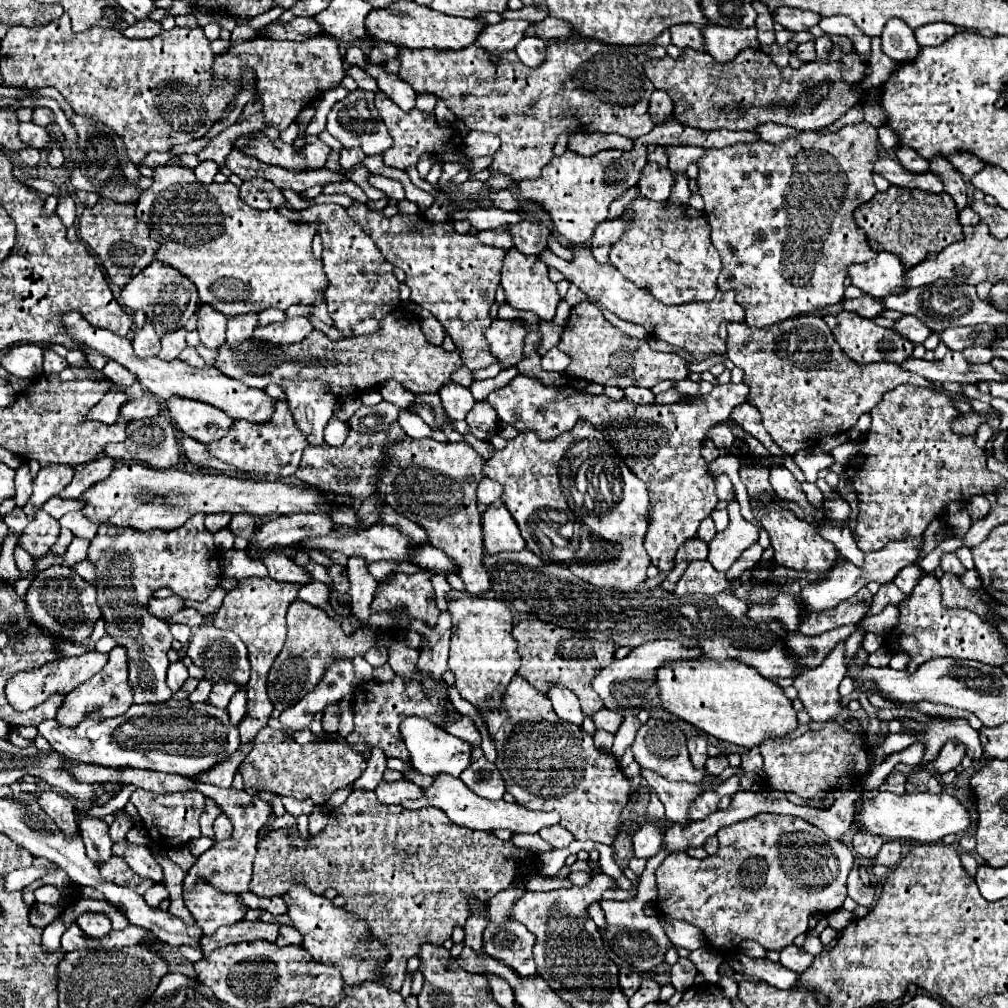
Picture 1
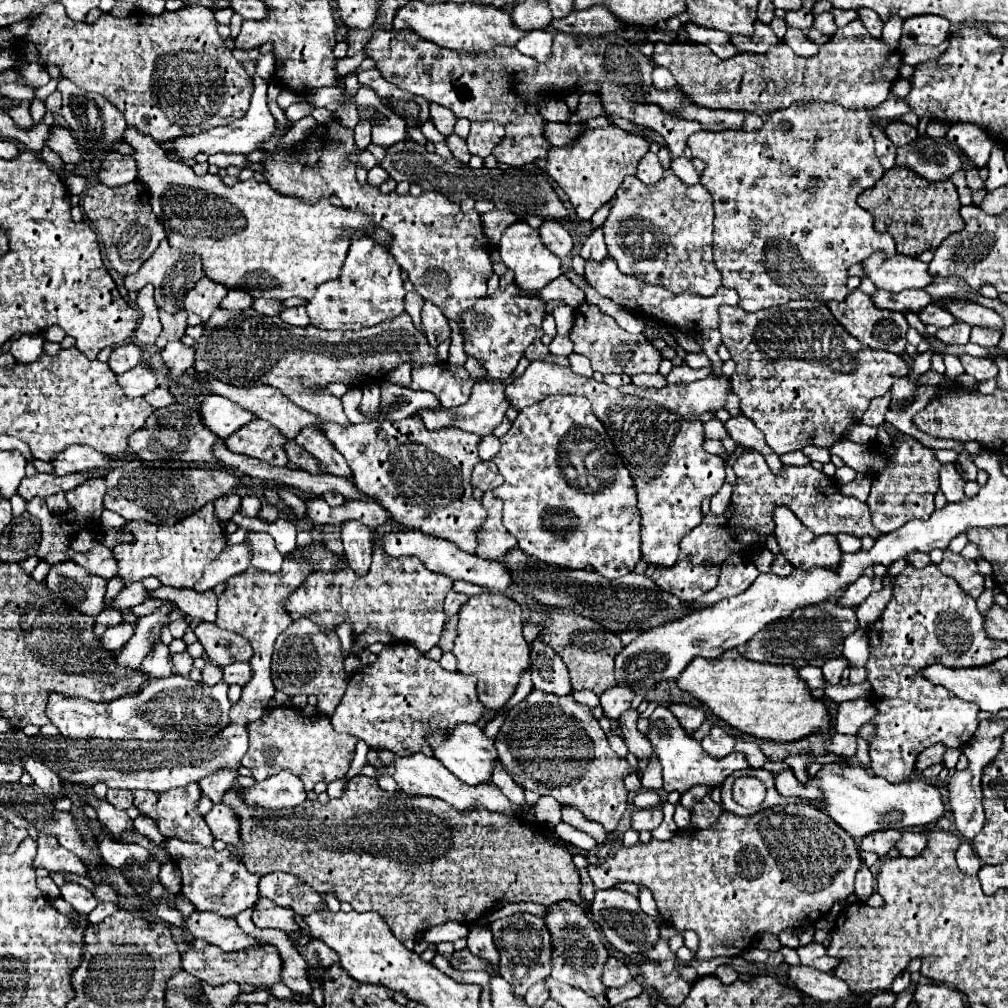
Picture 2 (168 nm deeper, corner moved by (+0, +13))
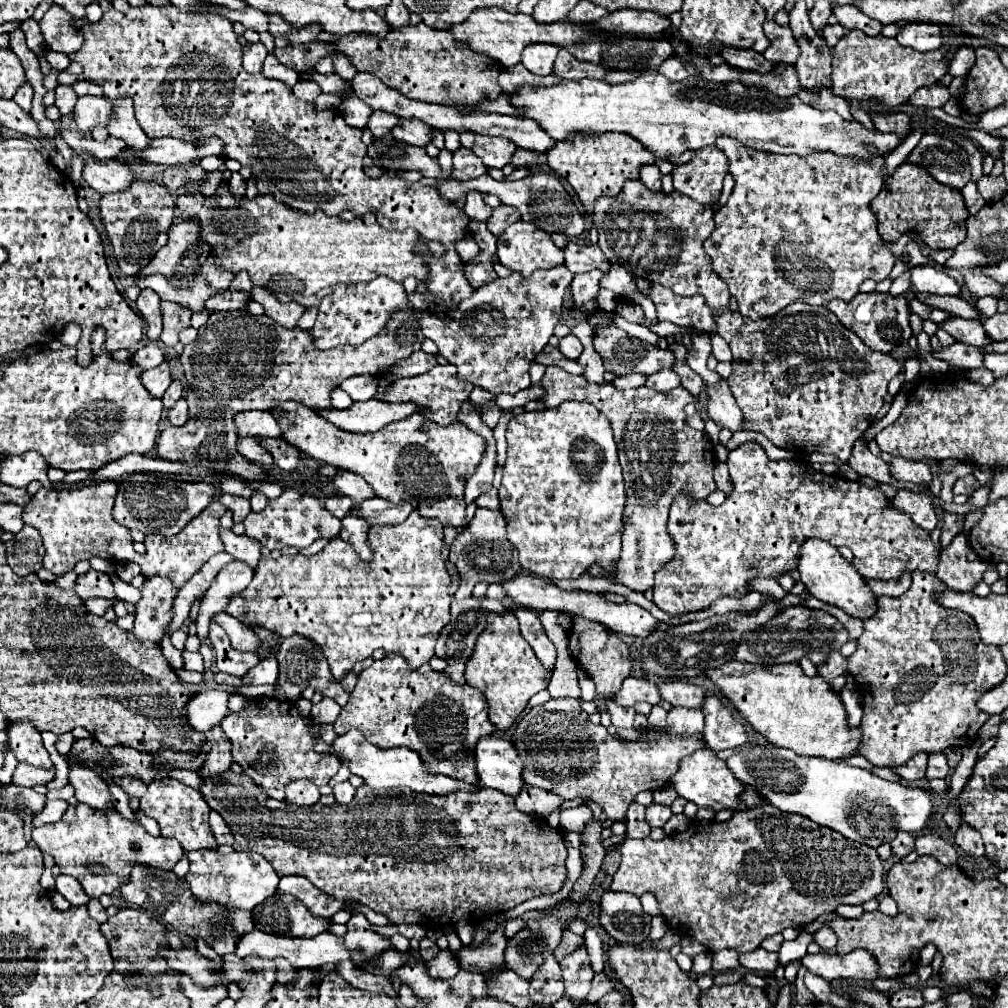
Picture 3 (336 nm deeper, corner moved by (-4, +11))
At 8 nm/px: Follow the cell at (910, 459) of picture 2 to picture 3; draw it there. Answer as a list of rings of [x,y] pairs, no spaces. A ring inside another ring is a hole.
[[[901,489],[901,491],[897,491],[897,497],[891,499],[891,503],[895,503],[895,507],[899,507],[901,511],[907,511],[911,515],[913,523],[917,527],[925,529],[927,533],[931,533],[937,527],[937,515],[935,515],[929,495],[919,495],[919,493]]]

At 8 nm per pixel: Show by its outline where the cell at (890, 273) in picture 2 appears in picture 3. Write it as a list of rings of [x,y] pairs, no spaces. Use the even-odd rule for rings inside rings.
[[[923,265],[911,269],[911,285],[919,293],[937,293],[937,295],[961,295],[961,285],[943,273],[935,265]]]

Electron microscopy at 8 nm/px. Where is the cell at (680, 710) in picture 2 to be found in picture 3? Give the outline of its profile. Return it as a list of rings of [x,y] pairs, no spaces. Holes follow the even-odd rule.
[[[671,681],[671,683],[661,683],[659,685],[661,697],[669,701],[673,707],[701,707],[703,705],[703,693],[705,689],[693,683],[683,683],[683,681]]]

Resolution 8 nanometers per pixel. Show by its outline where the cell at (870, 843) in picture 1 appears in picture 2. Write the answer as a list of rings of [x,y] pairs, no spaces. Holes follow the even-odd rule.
[[[879,831],[879,833],[869,833],[867,837],[861,839],[861,849],[871,851],[877,855],[887,855],[891,847],[895,847],[895,841],[901,837],[901,831]]]

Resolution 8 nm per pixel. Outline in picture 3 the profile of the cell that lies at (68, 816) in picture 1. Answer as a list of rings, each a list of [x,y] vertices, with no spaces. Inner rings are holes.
[[[19,719],[19,721],[9,723],[7,733],[9,733],[9,747],[15,753],[17,761],[53,767],[49,753],[43,747],[41,733],[35,729],[35,725],[29,719]]]

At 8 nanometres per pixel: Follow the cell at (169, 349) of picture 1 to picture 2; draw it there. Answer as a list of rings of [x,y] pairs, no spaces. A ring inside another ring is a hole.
[[[159,311],[159,315],[161,315],[163,331],[161,331],[161,335],[157,337],[155,345],[157,345],[159,349],[165,349],[165,345],[167,345],[169,341],[177,341],[177,339],[183,337],[183,333],[185,333],[185,329],[187,329],[187,313],[185,313],[185,311],[179,311],[179,313],[175,313],[175,315],[169,315],[169,313],[165,313],[165,311]]]

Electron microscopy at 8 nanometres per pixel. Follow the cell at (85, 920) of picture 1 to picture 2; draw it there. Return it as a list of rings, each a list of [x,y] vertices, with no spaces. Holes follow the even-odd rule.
[[[65,883],[61,887],[61,897],[67,903],[71,903],[71,907],[77,913],[83,913],[83,915],[89,915],[97,907],[97,899],[93,897],[93,893],[79,883]]]

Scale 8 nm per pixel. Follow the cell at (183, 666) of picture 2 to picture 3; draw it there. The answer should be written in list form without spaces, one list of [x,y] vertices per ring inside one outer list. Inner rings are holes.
[[[183,651],[183,667],[189,669],[189,671],[199,671],[199,673],[203,673],[203,657],[201,657],[201,653]]]

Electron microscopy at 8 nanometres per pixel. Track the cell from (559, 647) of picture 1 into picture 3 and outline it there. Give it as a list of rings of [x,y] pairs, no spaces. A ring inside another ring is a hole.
[[[573,619],[573,623],[575,627],[571,629],[569,635],[569,647],[573,659],[591,675],[599,695],[603,697],[615,695],[621,689],[621,683],[631,673],[631,655],[627,643],[623,643],[619,635],[611,635],[611,631],[607,631],[607,627],[603,627],[601,623],[591,623],[589,619]]]

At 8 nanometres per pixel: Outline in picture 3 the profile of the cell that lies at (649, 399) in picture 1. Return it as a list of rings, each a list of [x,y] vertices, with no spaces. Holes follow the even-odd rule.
[[[663,369],[663,371],[657,371],[655,375],[647,377],[647,387],[655,389],[655,391],[667,393],[679,385],[681,385],[681,379],[677,377],[677,373],[673,369]]]

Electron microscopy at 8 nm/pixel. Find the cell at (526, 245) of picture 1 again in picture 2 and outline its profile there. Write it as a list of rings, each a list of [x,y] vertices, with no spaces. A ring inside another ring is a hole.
[[[545,219],[543,225],[539,227],[539,237],[543,241],[543,245],[547,245],[547,249],[551,249],[555,255],[565,257],[571,253],[573,247],[573,239],[571,235],[563,229],[563,225],[555,219]]]

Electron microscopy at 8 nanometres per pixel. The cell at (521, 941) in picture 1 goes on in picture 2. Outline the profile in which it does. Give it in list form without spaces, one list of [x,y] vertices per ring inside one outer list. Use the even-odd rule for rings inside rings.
[[[521,913],[521,919],[517,921],[517,915],[503,917],[499,921],[493,921],[489,927],[493,931],[493,941],[499,951],[499,975],[513,987],[515,997],[525,997],[525,993],[543,977],[551,973],[549,957],[551,957],[551,935],[547,933],[547,927],[541,917],[535,917],[531,913]]]

